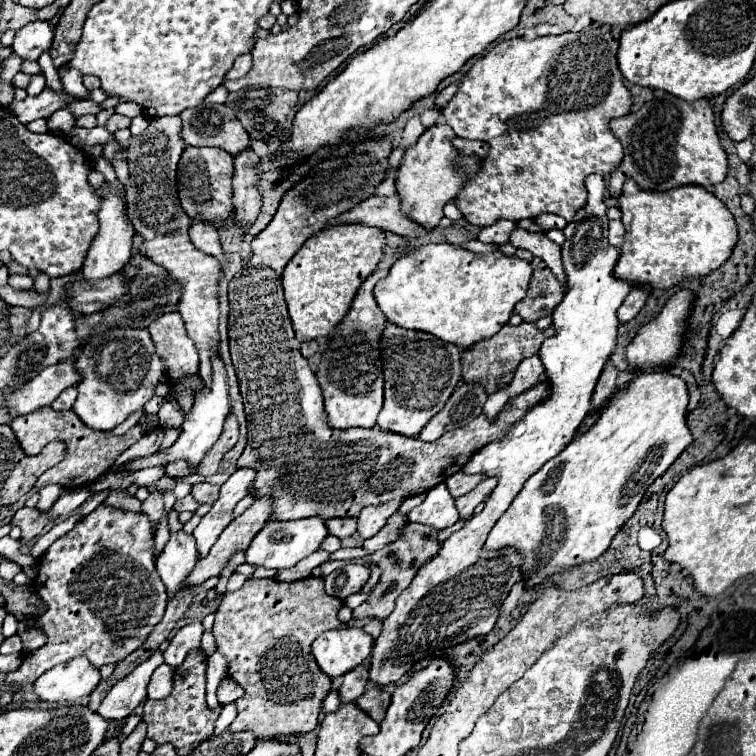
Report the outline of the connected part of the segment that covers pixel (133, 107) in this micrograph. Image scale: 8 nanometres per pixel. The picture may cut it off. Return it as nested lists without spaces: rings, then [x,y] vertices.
[[[123,102],[123,104],[115,106],[115,112],[125,114],[125,116],[129,116],[129,118],[135,118],[135,116],[141,114],[141,106],[139,106],[139,104],[133,104],[133,102]]]

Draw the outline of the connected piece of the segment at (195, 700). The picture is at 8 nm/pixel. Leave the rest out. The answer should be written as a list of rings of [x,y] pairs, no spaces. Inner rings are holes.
[[[191,650],[185,662],[175,670],[173,692],[165,700],[145,700],[143,702],[143,722],[147,724],[147,738],[157,744],[171,742],[177,752],[189,752],[197,748],[215,728],[215,720],[221,708],[209,710],[205,702],[205,656],[203,652]]]

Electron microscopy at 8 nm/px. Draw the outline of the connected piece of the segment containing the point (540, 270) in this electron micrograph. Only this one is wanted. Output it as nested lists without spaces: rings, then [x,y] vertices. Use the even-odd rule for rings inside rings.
[[[533,258],[533,278],[529,284],[527,296],[517,302],[515,312],[525,322],[535,322],[539,318],[551,316],[557,302],[563,298],[563,284],[553,276],[553,272],[545,266],[541,258]]]

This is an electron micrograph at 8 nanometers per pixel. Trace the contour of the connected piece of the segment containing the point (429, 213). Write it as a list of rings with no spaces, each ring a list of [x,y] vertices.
[[[435,124],[427,128],[419,136],[417,144],[405,152],[403,162],[399,166],[397,194],[401,196],[403,212],[411,220],[423,224],[425,228],[435,228],[439,224],[439,220],[443,218],[443,206],[451,202],[457,196],[457,192],[465,186],[465,180],[469,180],[469,176],[477,172],[479,156],[477,154],[467,156],[459,152],[451,142],[453,138],[455,132],[447,124]]]

